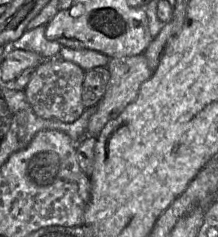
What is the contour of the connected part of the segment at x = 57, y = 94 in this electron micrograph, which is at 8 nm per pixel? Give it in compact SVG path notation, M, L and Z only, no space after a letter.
M60 56L45 59L36 67L31 80L25 88L25 94L33 112L44 119L57 119L71 123L77 120L85 107L82 103L82 87L85 71L77 64Z

